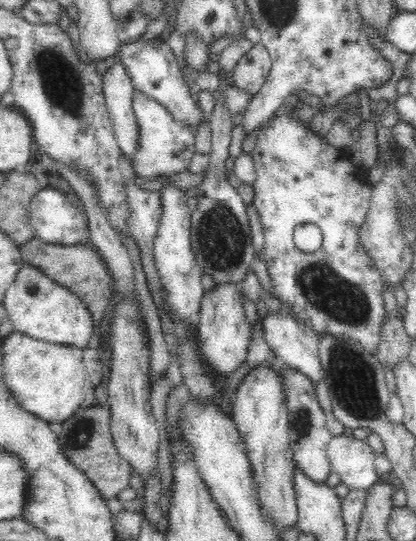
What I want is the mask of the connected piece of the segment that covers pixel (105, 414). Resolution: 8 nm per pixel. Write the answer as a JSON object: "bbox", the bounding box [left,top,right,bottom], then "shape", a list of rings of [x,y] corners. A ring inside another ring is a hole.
{"bbox":[58,405,131,501],"shape":[[[95,405],[86,409],[77,409],[68,421],[63,422],[62,431],[58,434],[61,452],[75,468],[85,473],[100,497],[107,501],[117,498],[129,487],[131,468],[129,462],[119,456],[111,432],[110,410],[107,406]]]}

